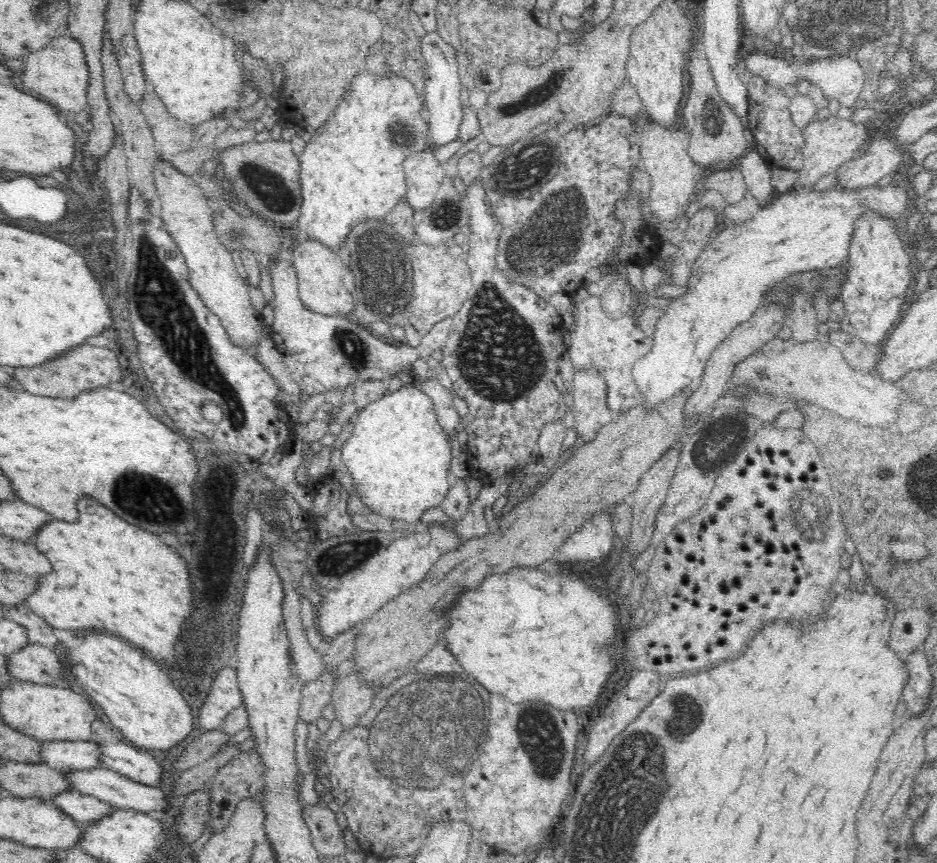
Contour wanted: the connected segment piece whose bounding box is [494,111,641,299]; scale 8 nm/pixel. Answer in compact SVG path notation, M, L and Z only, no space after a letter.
M609 111L608 118L598 126L586 130L574 130L572 134L558 138L558 150L560 150L558 174L540 192L532 194L530 198L526 196L522 200L502 198L502 202L498 202L498 206L494 208L502 224L498 244L498 268L508 278L536 290L536 294L543 299L549 299L556 292L575 294L585 284L586 273L591 268L604 266L608 259L613 258L623 232L622 221L615 213L617 204L630 198L630 180L634 172L641 168L640 148L638 144L630 144L626 137L637 131L633 119Z

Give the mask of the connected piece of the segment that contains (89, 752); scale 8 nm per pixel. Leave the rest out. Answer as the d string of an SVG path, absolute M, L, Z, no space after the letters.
M48 740L41 742L40 760L50 768L88 770L100 768L100 753L94 741Z

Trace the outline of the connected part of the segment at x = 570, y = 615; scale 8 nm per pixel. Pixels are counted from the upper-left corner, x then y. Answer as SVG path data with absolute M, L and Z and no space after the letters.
M516 567L506 574L494 573L488 576L478 588L474 590L464 590L460 594L460 598L456 600L456 604L448 610L448 628L444 630L444 640L448 650L454 654L454 658L462 664L462 668L466 672L470 672L470 676L474 676L488 692L496 692L496 694L506 694L510 698L510 702L528 702L528 700L538 700L538 702L546 702L552 704L558 710L566 710L566 708L588 708L592 706L602 692L602 686L606 684L608 676L614 672L612 665L612 640L616 638L616 629L618 628L617 606L611 601L604 592L594 591L588 588L586 584L582 584L580 580L572 580L570 576L564 574L547 574L536 567Z

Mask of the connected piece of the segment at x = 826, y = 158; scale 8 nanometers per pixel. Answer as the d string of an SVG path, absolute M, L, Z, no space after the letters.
M836 115L821 121L814 119L802 131L805 139L804 148L802 148L803 166L796 171L799 177L793 189L795 191L812 190L820 178L837 173L842 164L846 164L858 155L858 151L866 146L870 138L863 124L851 122L850 119L840 119Z

